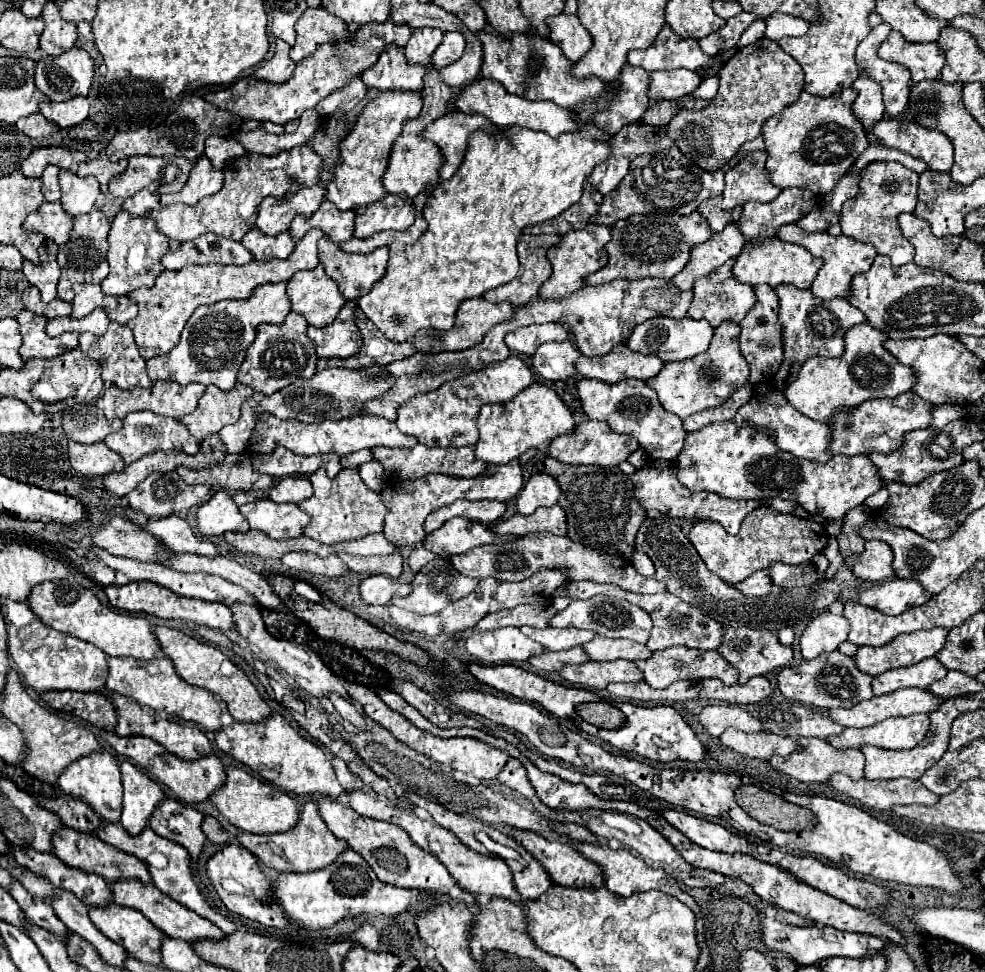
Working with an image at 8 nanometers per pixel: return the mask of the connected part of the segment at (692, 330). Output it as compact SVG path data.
M651 318L639 326L633 328L631 338L627 340L627 346L633 352L641 354L655 354L663 362L673 362L673 360L687 360L693 358L709 348L709 342L713 338L713 328L709 326L707 320L693 320L693 318L683 318L683 320L673 320L673 318Z

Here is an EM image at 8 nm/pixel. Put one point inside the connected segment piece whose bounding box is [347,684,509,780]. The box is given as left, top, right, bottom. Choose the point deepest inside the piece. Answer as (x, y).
(468, 755)

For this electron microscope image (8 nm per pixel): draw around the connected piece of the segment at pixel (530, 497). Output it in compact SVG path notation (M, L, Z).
M533 474L525 488L517 496L517 510L521 514L533 514L541 506L551 506L559 500L561 486L549 474Z

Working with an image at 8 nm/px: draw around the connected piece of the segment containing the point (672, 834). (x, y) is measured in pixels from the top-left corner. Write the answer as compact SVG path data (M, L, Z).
M647 810L647 822L655 828L659 828L663 832L663 836L671 842L671 846L695 868L705 868L705 870L713 870L713 872L719 872L719 874L725 874L729 878L739 878L743 882L747 882L755 894L769 902L769 904L775 904L787 912L795 912L799 916L805 916L805 918L811 918L813 922L821 924L821 926L831 926L835 930L847 930L847 932L863 932L863 934L871 934L871 936L877 936L877 938L883 938L885 942L895 942L895 944L901 944L905 942L903 936L893 928L889 926L887 922L879 920L877 916L873 916L871 912L867 910L861 910L861 908L855 908L835 896L827 896L825 892L819 892L817 888L811 888L809 884L803 884L799 880L793 880L791 874L783 872L781 868L775 868L773 864L763 864L761 860L755 860L753 856L747 856L747 854L725 854L725 852L713 852L713 850L705 850L705 848L699 848L697 844L691 844L691 840L687 840L687 836L683 836L677 828L671 828L671 824L667 824L659 814L655 814L653 810Z

